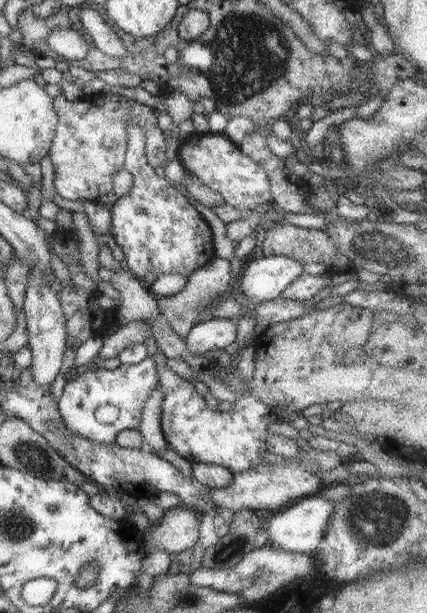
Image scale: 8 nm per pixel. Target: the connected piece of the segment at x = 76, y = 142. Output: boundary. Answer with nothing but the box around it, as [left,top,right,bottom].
[49,94,167,202]

